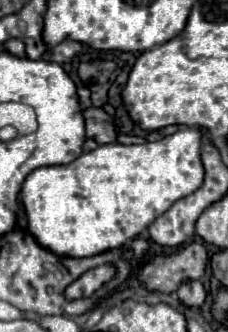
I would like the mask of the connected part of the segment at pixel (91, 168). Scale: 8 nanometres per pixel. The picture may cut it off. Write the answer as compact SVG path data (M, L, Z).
M184 128L158 142L146 144L102 144L92 152L78 156L64 166L46 166L30 172L22 184L20 200L28 216L28 230L40 246L60 256L94 256L106 250L124 246L144 232L160 214L164 214L176 200L192 194L202 184L202 160L198 158L200 132Z

